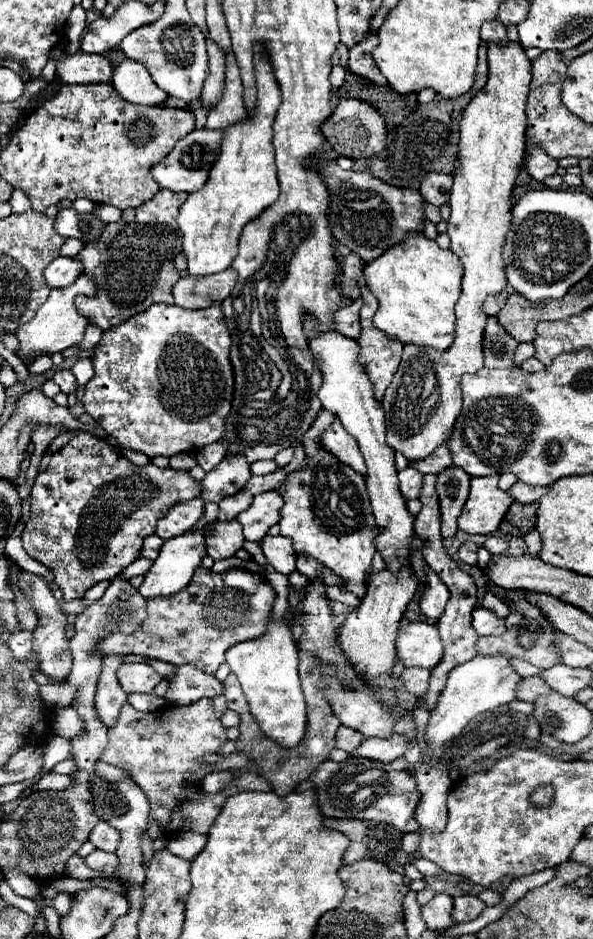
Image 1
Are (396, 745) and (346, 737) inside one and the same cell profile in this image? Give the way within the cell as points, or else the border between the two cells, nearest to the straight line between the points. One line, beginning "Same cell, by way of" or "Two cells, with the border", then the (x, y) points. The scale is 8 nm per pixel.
Two cells, with the border (351, 754), (354, 753), (356, 749), (358, 749), (358, 747), (362, 744), (362, 741), (365, 738)

